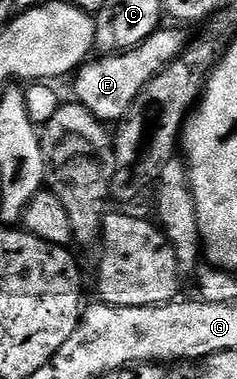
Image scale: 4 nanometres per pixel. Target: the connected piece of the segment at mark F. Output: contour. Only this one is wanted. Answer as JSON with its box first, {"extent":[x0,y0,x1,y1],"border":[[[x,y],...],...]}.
{"extent":[73,27,187,122],"border":[[[162,27],[152,33],[143,44],[133,49],[126,49],[123,53],[98,56],[96,58],[98,61],[86,60],[73,77],[76,102],[87,107],[101,121],[120,122],[149,81],[164,71],[181,54],[186,44],[187,37],[184,37],[179,30]]]}

